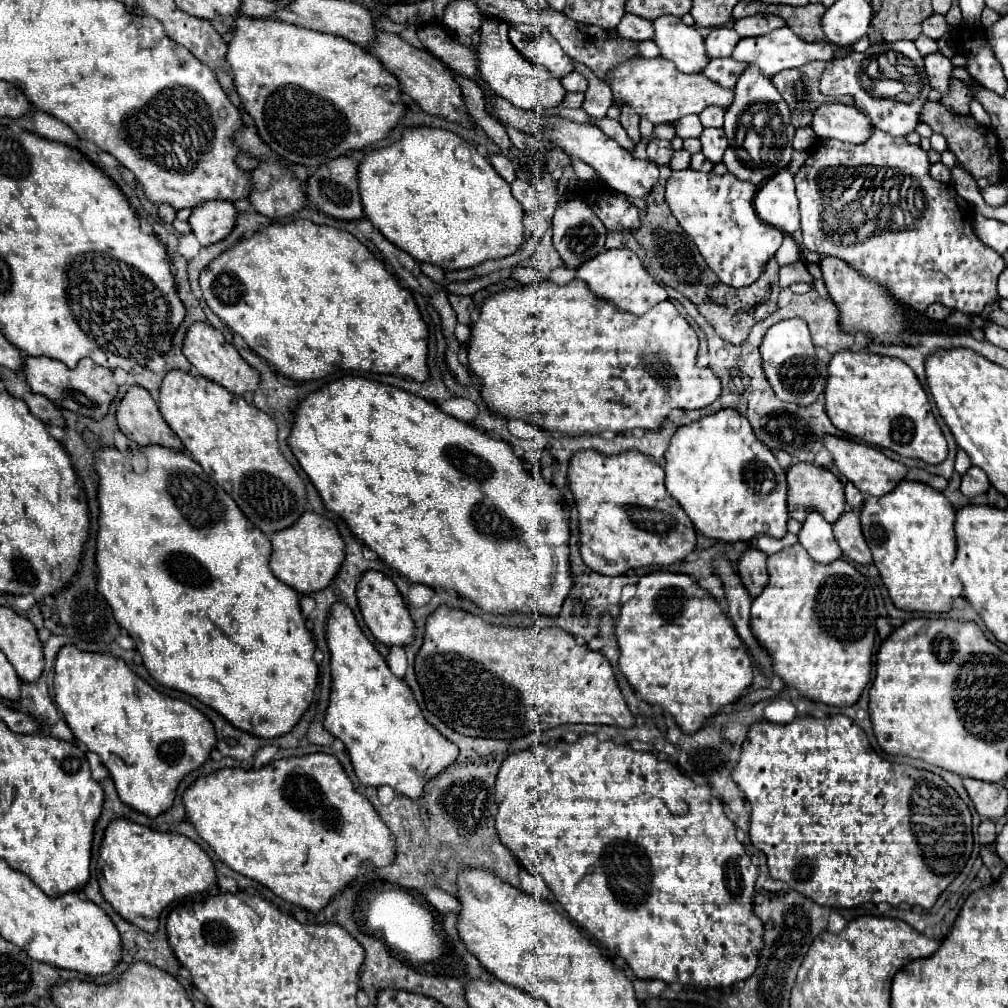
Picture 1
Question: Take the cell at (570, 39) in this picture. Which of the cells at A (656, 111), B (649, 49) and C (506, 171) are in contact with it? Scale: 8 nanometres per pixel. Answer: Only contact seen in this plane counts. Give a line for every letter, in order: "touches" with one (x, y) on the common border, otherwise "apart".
A: touches (616, 65)
B: touches (634, 49)
C: apart

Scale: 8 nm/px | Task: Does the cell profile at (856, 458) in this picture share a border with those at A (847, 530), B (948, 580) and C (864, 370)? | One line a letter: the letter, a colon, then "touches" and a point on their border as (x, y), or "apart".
A: apart
B: touches (888, 491)
C: touches (864, 442)

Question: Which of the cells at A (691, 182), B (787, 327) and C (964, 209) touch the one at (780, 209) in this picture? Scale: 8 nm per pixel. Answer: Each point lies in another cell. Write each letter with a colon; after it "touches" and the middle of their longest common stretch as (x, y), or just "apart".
A: touches (760, 217)
B: apart
C: touches (797, 204)

